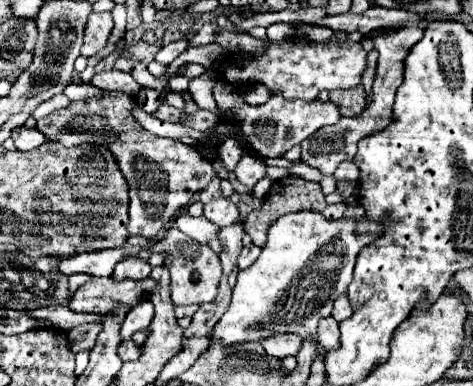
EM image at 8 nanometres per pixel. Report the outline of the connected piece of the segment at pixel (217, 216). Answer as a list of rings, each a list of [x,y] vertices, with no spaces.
[[[214,199],[208,205],[204,205],[204,217],[214,223],[216,227],[228,227],[240,219],[236,203],[230,199]]]

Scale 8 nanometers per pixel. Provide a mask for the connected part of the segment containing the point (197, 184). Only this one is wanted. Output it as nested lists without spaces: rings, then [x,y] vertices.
[[[104,93],[106,95],[100,99],[74,101],[70,107],[50,113],[38,121],[38,129],[50,141],[58,141],[64,147],[80,143],[108,147],[130,185],[128,233],[156,241],[158,233],[170,225],[176,211],[188,207],[194,193],[202,191],[210,183],[214,169],[194,147],[188,147],[176,139],[154,137],[144,129],[134,129],[136,119],[130,115],[130,109],[136,105],[134,97],[126,93]]]

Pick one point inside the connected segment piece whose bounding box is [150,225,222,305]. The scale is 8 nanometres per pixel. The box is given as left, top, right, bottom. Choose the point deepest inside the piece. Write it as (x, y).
(184, 256)

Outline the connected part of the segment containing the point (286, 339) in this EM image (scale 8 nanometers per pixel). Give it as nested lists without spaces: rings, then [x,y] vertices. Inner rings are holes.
[[[274,335],[272,339],[264,339],[264,349],[268,351],[268,355],[274,357],[296,357],[300,347],[302,347],[302,339],[298,335]]]

